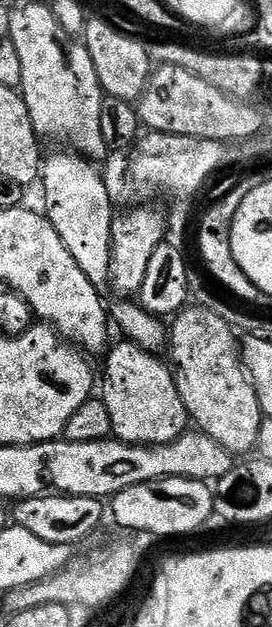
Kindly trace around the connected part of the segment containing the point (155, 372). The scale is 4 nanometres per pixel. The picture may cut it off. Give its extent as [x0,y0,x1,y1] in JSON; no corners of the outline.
[101,339,189,447]

